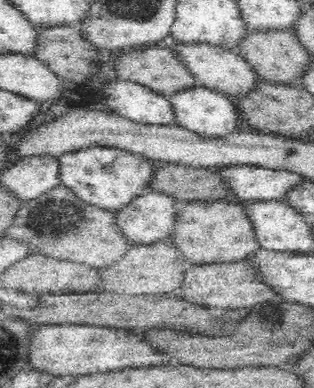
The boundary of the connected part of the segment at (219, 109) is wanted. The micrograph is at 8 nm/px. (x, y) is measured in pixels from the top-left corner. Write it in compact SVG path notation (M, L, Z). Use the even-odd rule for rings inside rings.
M194 85L174 93L169 99L174 115L174 123L181 128L188 129L189 132L206 137L224 137L224 135L238 131L238 115L233 99L229 95Z

